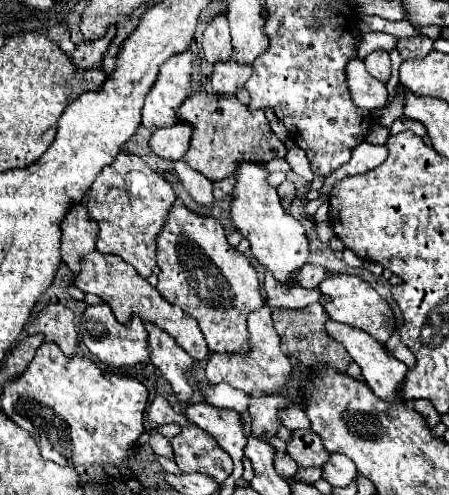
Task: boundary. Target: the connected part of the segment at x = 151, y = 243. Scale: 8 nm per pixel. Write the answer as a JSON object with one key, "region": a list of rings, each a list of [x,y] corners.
{"region":[[[121,151],[111,165],[103,167],[89,189],[87,211],[99,223],[97,249],[105,255],[121,257],[147,279],[155,267],[157,233],[163,229],[173,203],[175,193],[171,185],[141,157]]]}

